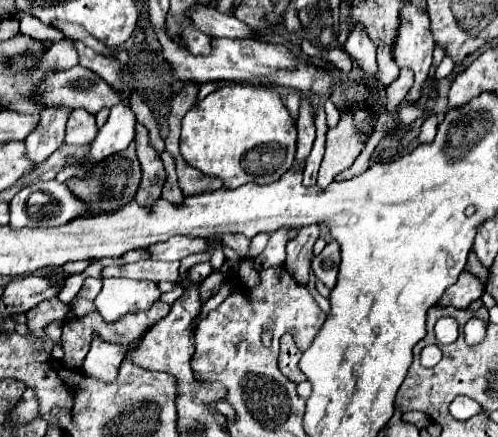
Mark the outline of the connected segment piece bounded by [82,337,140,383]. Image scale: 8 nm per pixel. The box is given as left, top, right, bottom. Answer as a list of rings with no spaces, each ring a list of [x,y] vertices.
[[[94,337],[92,347],[84,359],[82,373],[92,379],[98,379],[98,381],[112,383],[118,377],[118,369],[120,369],[120,363],[122,363],[126,351],[130,347],[138,345],[139,342],[140,339],[137,339],[128,345],[110,345],[104,339]]]

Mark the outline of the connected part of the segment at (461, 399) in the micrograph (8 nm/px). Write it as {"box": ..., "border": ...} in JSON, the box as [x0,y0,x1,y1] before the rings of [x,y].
{"box":[449,395,482,420],"border":[[[459,395],[449,405],[450,414],[457,420],[467,420],[482,412],[481,405],[473,399]]]}

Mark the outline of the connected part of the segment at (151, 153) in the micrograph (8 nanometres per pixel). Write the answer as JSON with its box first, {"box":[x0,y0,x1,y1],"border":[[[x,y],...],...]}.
{"box":[136,125,166,207],"border":[[[142,125],[136,127],[136,153],[142,165],[142,181],[136,193],[136,203],[142,203],[142,207],[150,207],[150,203],[154,203],[162,195],[166,171],[158,153],[150,147],[148,131]]]}

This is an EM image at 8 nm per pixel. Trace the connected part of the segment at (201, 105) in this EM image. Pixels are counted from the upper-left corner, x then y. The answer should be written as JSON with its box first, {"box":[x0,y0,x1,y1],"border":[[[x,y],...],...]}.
{"box":[180,83,296,189],"border":[[[226,83],[198,101],[182,121],[180,153],[184,161],[204,175],[222,179],[226,189],[250,181],[274,183],[294,165],[296,125],[274,87]]]}

